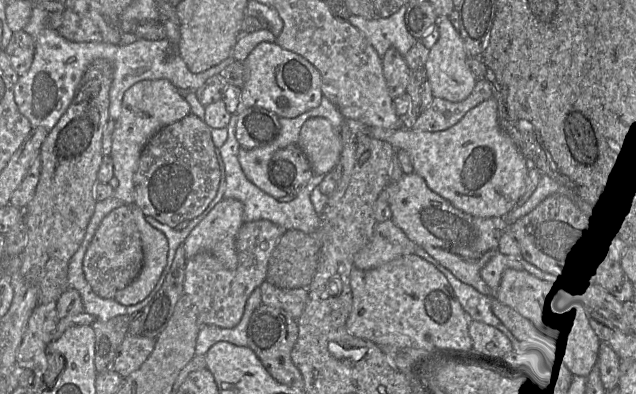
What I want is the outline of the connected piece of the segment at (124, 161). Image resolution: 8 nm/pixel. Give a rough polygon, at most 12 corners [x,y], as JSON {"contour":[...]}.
{"contour":[[166,79],[127,89],[110,153],[113,197],[134,204],[145,146],[190,113]]}

